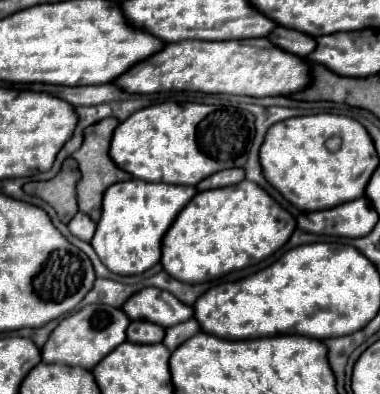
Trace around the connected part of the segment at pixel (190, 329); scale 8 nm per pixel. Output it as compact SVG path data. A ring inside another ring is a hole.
M196 318L186 320L184 324L176 324L176 328L166 328L166 336L164 336L164 346L168 350L176 350L180 344L184 344L188 338L192 338L196 332L200 332L200 324L196 322Z

